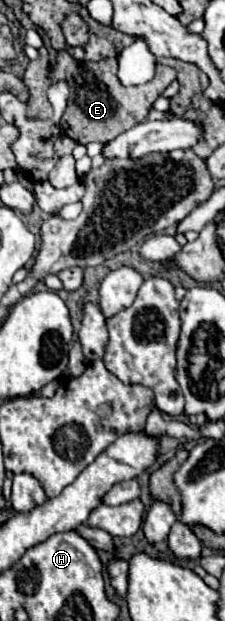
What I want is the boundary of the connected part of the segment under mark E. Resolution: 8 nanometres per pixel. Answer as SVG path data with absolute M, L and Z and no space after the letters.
M60 53L56 75L70 85L70 101L60 121L62 133L66 137L82 145L88 145L92 141L112 141L126 129L146 121L146 115L152 103L176 79L174 67L156 65L156 75L152 81L148 81L146 85L138 85L138 87L124 87L116 77L116 69L118 69L116 57L80 63L68 53Z

